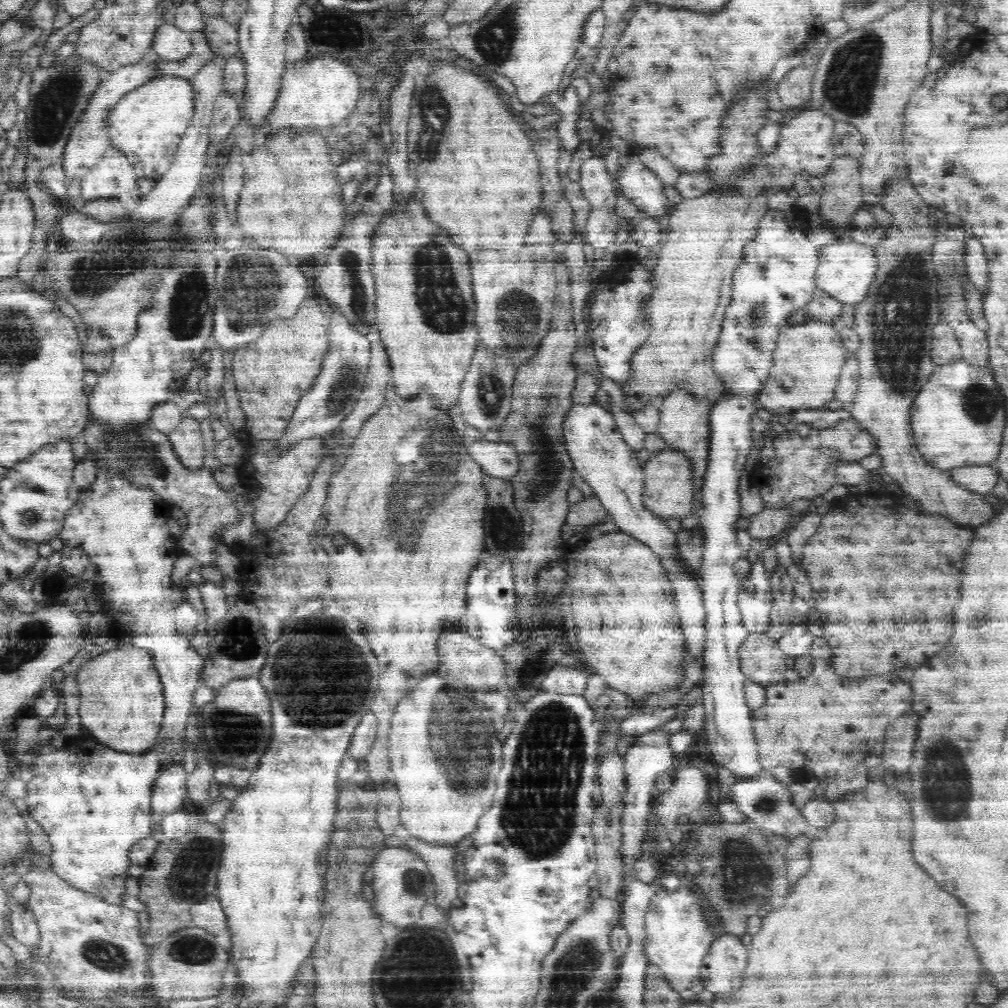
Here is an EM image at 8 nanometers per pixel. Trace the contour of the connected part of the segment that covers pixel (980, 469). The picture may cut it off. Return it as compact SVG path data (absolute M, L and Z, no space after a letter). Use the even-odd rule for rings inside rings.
M988 464L956 467L950 473L958 486L981 495L991 492L997 482L996 470Z

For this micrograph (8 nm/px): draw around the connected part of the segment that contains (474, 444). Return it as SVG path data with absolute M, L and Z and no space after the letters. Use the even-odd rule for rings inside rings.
M471 440L467 442L466 449L470 458L487 475L510 479L520 470L520 461L515 450L501 441Z

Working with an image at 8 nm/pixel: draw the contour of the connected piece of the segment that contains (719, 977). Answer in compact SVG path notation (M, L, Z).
M717 933L714 940L708 945L706 956L702 959L699 968L699 978L704 980L704 990L708 992L726 992L726 984L730 984L734 978L742 980L746 968L746 946L740 942L740 936L728 933Z

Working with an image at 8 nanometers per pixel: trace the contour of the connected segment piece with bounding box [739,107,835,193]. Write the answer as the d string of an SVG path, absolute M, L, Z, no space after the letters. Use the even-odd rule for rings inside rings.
M805 107L805 111L781 126L778 150L768 153L760 164L759 170L752 176L744 177L739 181L744 192L756 193L764 185L777 190L789 190L795 178L801 176L823 176L835 160L833 151L834 120L818 111Z

